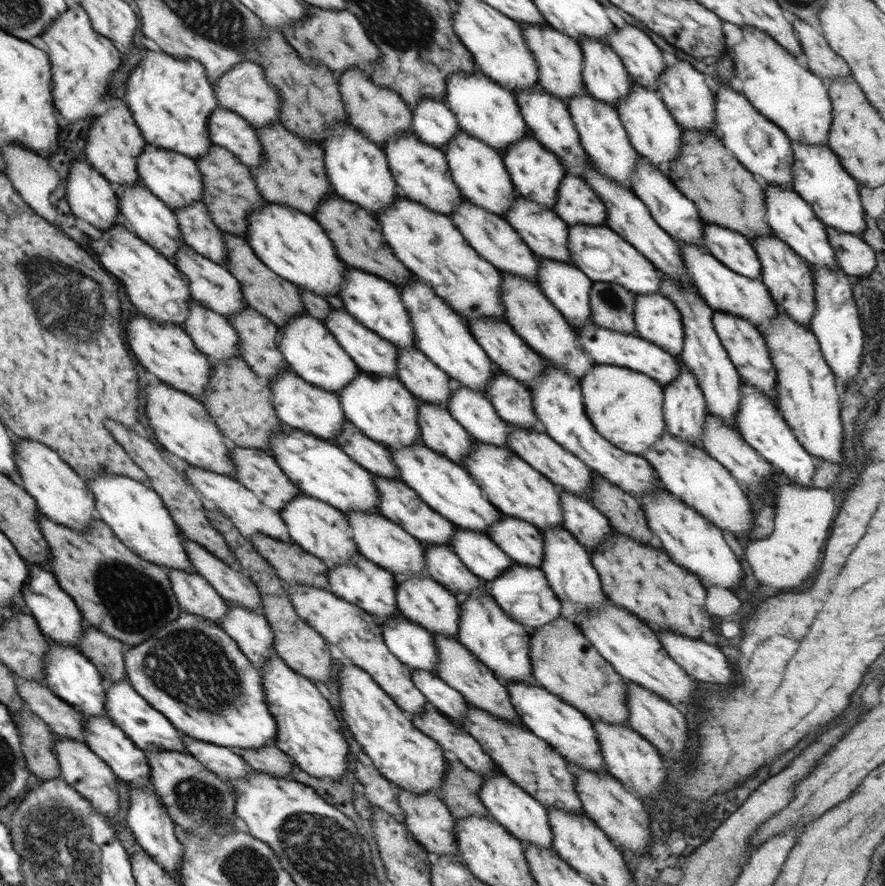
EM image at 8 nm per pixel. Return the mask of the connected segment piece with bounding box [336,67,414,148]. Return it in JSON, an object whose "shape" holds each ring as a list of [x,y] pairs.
{"shape":[[[356,67],[345,70],[336,79],[350,124],[359,128],[366,138],[383,148],[387,140],[398,134],[414,134],[411,130],[411,110],[397,92],[374,84],[369,76],[364,75],[363,71]]]}

